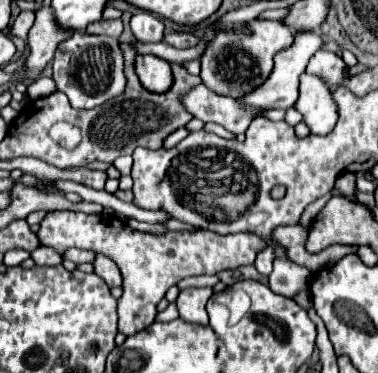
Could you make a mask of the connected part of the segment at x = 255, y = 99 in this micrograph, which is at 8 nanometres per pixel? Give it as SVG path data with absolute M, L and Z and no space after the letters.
M308 30L296 32L294 44L290 44L290 48L286 48L286 50L282 50L274 56L274 70L272 70L270 78L260 88L246 94L238 102L256 106L260 110L270 110L270 108L288 110L290 106L294 106L296 100L298 100L298 80L304 74L304 70L308 66L308 60L314 56L314 52L318 52L322 48L322 44L324 44L324 40L322 40L322 34L318 34L318 32L308 32Z

